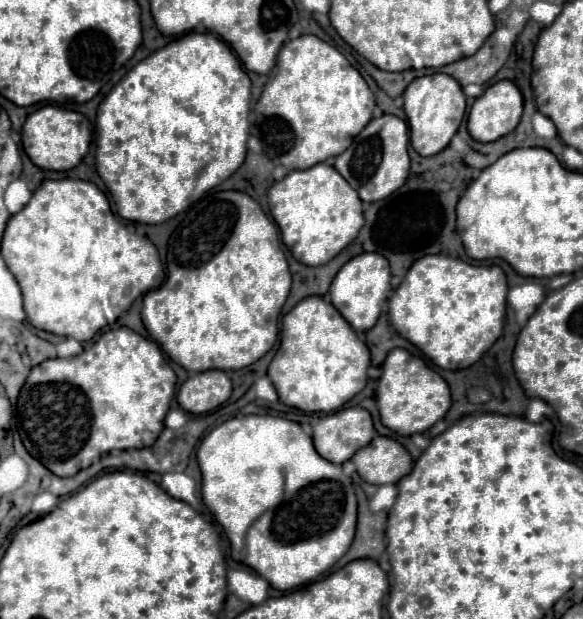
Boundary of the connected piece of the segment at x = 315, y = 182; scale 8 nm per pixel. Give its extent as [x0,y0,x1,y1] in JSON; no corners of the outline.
[267,162,363,266]

